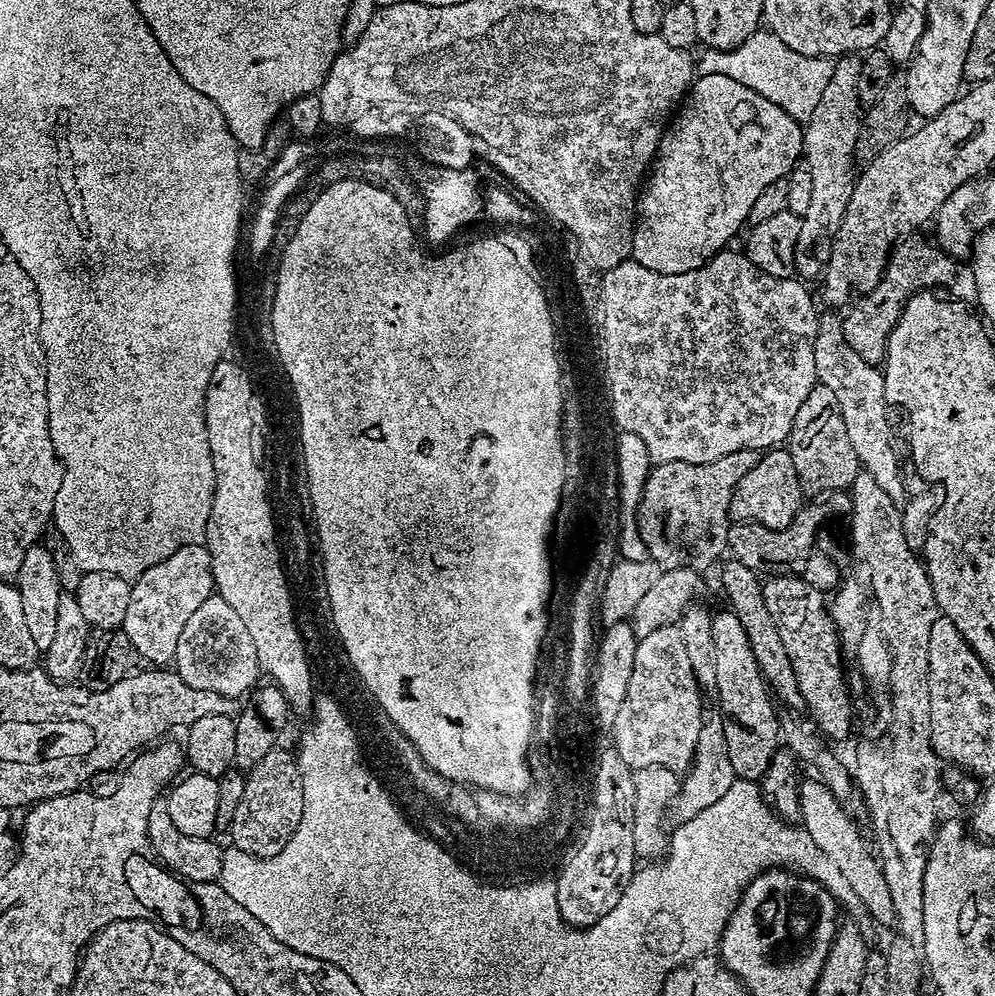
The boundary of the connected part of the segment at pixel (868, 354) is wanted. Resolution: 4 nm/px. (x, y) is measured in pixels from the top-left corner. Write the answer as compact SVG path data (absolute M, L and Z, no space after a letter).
M913 234L907 237L906 242L893 248L878 286L863 293L847 309L849 312L843 313L846 342L850 342L850 346L866 362L877 366L883 365L884 357L888 355L888 339L898 318L904 313L909 298L925 290L943 290L951 299L960 300L972 306L976 304L978 282L974 282L974 270L971 263L951 256L935 243L927 244L920 234Z

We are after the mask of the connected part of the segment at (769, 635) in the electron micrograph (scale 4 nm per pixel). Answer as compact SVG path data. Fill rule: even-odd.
M735 558L729 560L720 570L720 584L728 600L729 611L735 614L746 630L750 641L750 648L754 652L755 661L758 662L760 672L765 678L775 699L781 704L786 704L790 709L803 713L806 710L805 699L797 688L797 679L794 678L794 670L790 664L789 655L779 637L777 626L766 607L763 583L758 574L749 567L744 566Z

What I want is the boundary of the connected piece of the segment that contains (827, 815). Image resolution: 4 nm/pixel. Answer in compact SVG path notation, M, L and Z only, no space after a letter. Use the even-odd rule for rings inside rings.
M801 779L798 784L800 793L800 819L802 828L814 838L818 850L831 856L841 856L838 859L838 871L850 882L850 887L862 898L862 906L866 906L869 917L880 924L895 925L894 901L890 898L890 886L886 886L886 878L880 869L879 859L874 855L873 849L864 841L860 828L847 816L845 805L839 804L821 784L819 779ZM846 854L846 855L842 855Z

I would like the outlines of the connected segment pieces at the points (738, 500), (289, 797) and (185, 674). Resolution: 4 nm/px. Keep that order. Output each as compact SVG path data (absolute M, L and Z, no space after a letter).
M777 446L765 451L757 459L752 469L746 474L742 474L740 481L732 487L732 497L728 507L729 517L737 524L761 524L770 530L782 530L794 522L798 510L806 503L806 490L800 484L798 470L794 470L794 458L790 458L787 447Z
M277 746L247 773L242 800L230 829L231 843L238 850L261 858L273 856L294 838L294 830L302 822L302 774L298 774L296 761L291 751Z
M213 594L189 613L184 616L182 634L178 638L174 671L184 679L186 686L194 686L194 690L214 690L214 694L233 698L251 693L258 684L256 676L261 675L258 650L254 650L250 630L246 630L230 602Z

